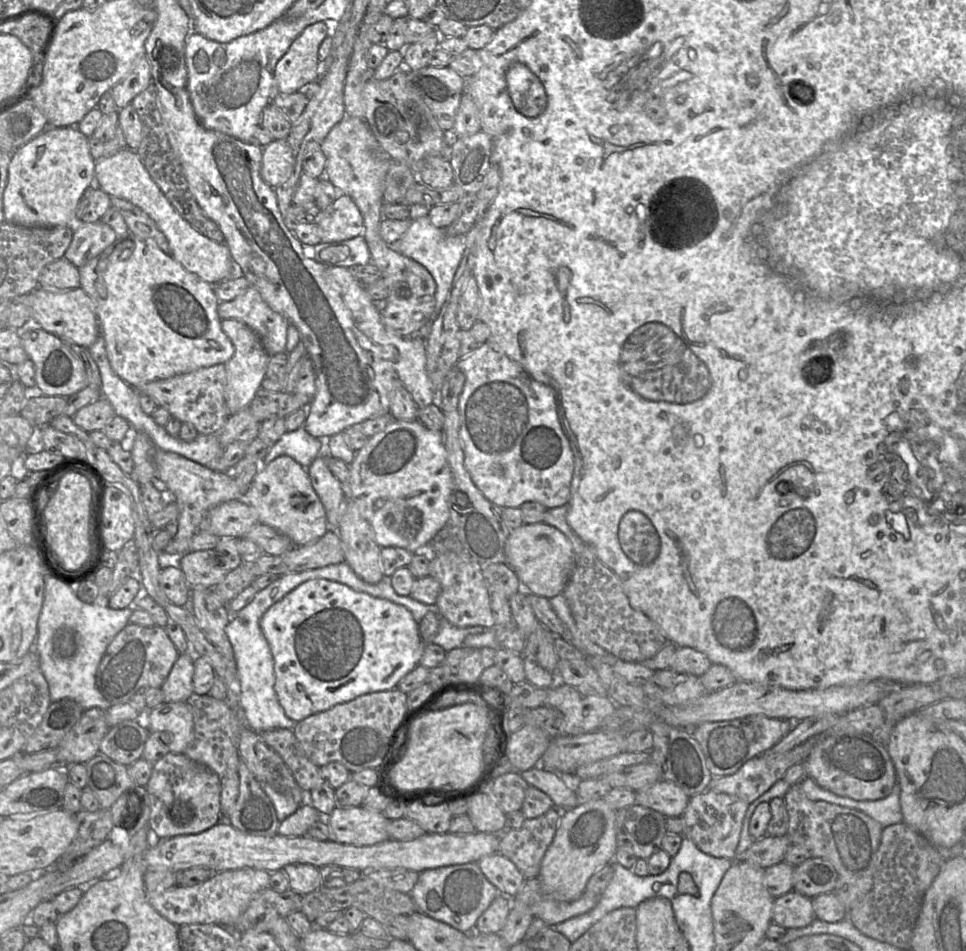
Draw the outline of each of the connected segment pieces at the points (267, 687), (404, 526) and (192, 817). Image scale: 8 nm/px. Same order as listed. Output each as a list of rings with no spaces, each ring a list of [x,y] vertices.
[[[346,562],[330,564],[321,568],[309,569],[301,572],[286,573],[279,576],[273,583],[258,591],[253,600],[246,607],[232,615],[231,620],[225,627],[225,633],[232,645],[236,661],[244,721],[247,726],[256,733],[276,728],[293,729],[296,724],[292,719],[286,716],[277,699],[274,689],[274,660],[269,644],[260,628],[260,619],[274,603],[281,600],[294,588],[308,580],[319,578],[339,582],[355,591],[364,592],[373,597],[387,599],[403,605],[411,612],[417,623],[419,623],[428,612],[438,613],[435,604],[424,604],[410,596],[398,595],[391,585],[390,576],[384,575],[378,583],[369,584],[359,578]]]
[[[419,420],[391,421],[383,431],[369,438],[367,444],[356,452],[349,467],[351,477],[345,486],[346,499],[357,505],[360,514],[371,525],[375,540],[381,548],[394,546],[412,553],[423,551],[448,524],[453,475],[442,432],[427,429]]]
[[[169,752],[159,759],[145,788],[150,806],[148,827],[153,838],[197,834],[225,819],[220,807],[221,777],[185,754]]]

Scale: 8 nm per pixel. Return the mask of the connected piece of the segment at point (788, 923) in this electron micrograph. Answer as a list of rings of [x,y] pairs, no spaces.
[[[795,890],[774,900],[772,922],[786,929],[806,927],[815,919],[812,899]]]

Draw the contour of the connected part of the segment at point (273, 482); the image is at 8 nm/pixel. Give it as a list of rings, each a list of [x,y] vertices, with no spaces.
[[[279,456],[258,471],[244,499],[256,509],[259,523],[287,536],[296,547],[312,543],[330,530],[324,506],[313,489],[307,471],[289,456]]]

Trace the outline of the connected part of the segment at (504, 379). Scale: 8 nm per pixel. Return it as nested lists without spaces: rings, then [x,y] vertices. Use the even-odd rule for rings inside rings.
[[[489,343],[480,345],[470,356],[460,358],[456,367],[465,376],[465,384],[458,402],[460,439],[464,452],[464,464],[476,487],[490,502],[501,508],[519,508],[525,502],[538,502],[547,509],[552,509],[568,503],[570,499],[570,486],[575,467],[574,455],[569,440],[565,435],[559,420],[553,389],[533,379],[520,364],[492,347]]]

